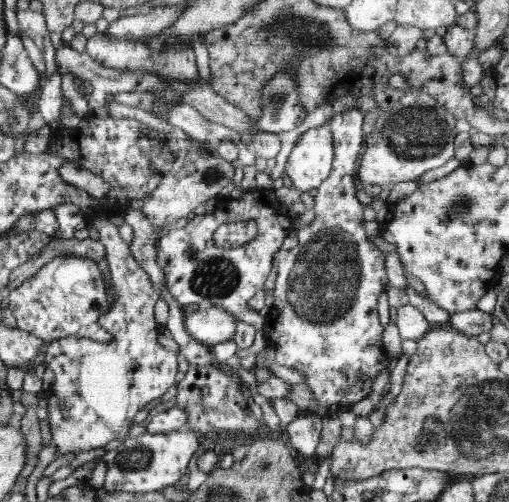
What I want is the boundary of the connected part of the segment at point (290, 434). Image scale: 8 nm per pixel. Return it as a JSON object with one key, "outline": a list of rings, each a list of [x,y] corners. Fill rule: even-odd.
{"outline":[[[302,413],[296,420],[290,422],[285,429],[287,443],[295,455],[316,457],[315,449],[321,441],[322,419],[315,413]]]}

